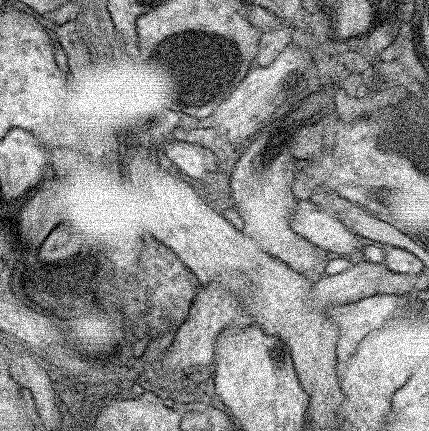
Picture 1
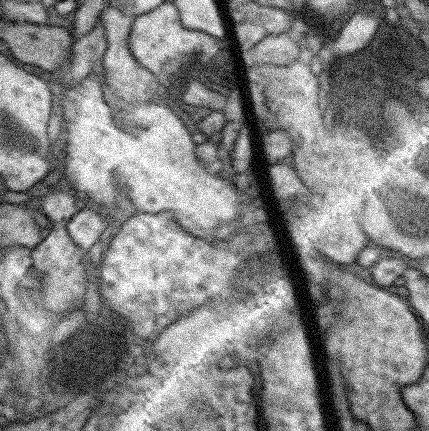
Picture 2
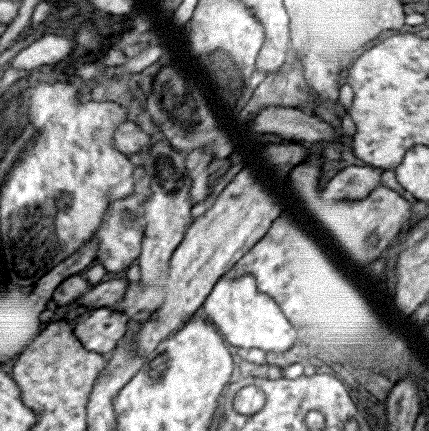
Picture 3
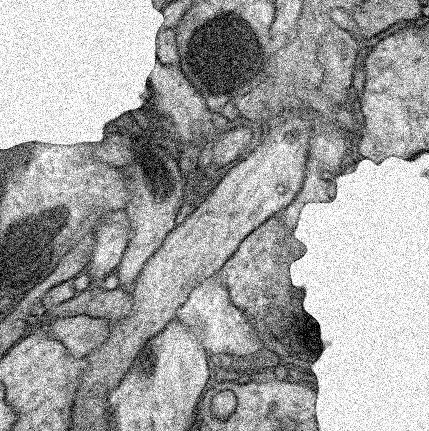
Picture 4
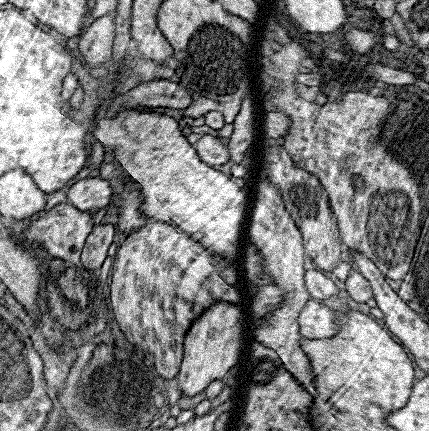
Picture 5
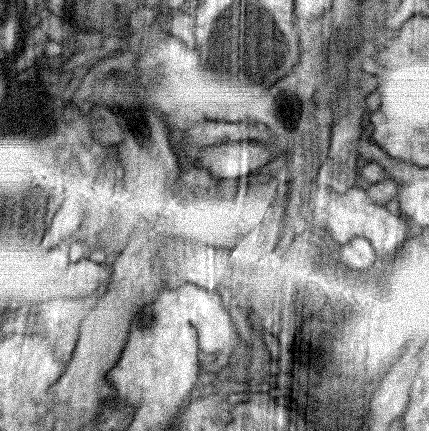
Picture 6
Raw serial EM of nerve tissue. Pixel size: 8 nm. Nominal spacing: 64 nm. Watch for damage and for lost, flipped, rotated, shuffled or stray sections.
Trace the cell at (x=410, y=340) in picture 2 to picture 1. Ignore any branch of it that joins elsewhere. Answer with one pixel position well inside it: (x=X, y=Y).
(x=372, y=375)

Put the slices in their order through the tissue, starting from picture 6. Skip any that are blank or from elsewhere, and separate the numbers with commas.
6, 1, 4, 3, 5, 2

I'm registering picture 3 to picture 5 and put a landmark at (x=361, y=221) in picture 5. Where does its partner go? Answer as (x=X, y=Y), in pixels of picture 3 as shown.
(x=64, y=236)

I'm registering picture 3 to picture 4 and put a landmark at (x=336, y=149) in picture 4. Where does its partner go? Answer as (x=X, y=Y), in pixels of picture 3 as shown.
(x=319, y=168)

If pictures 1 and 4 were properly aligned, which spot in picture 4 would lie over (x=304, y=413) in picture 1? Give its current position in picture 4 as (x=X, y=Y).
(x=115, y=412)

